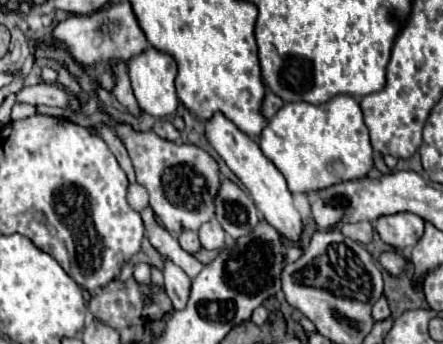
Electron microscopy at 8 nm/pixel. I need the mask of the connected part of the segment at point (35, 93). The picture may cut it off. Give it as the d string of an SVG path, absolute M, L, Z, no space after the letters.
M37 84L37 86L31 86L31 88L21 88L17 92L17 102L27 102L27 104L33 104L33 106L39 106L39 104L69 106L73 110L77 110L77 106L79 106L79 102L71 94L67 94L61 88L49 86L49 84Z

